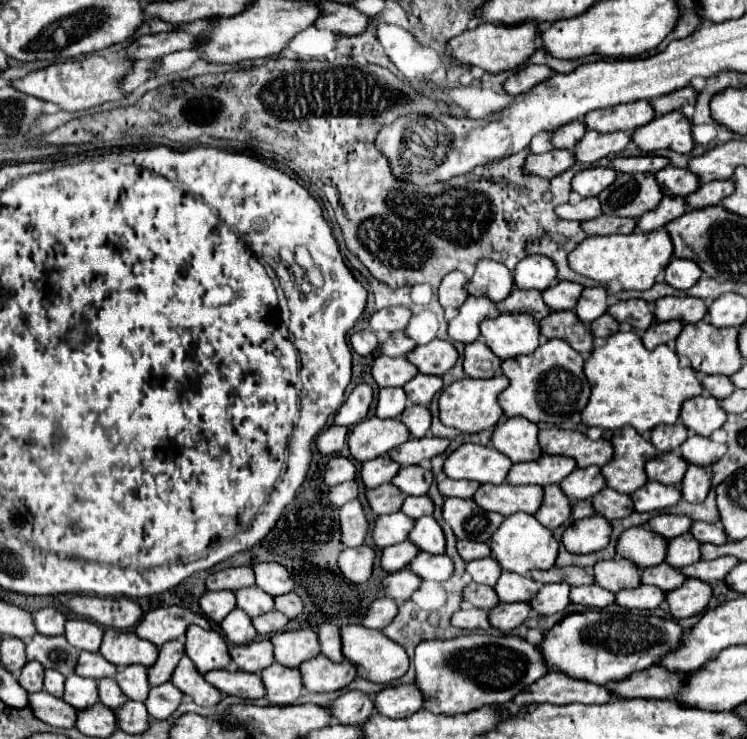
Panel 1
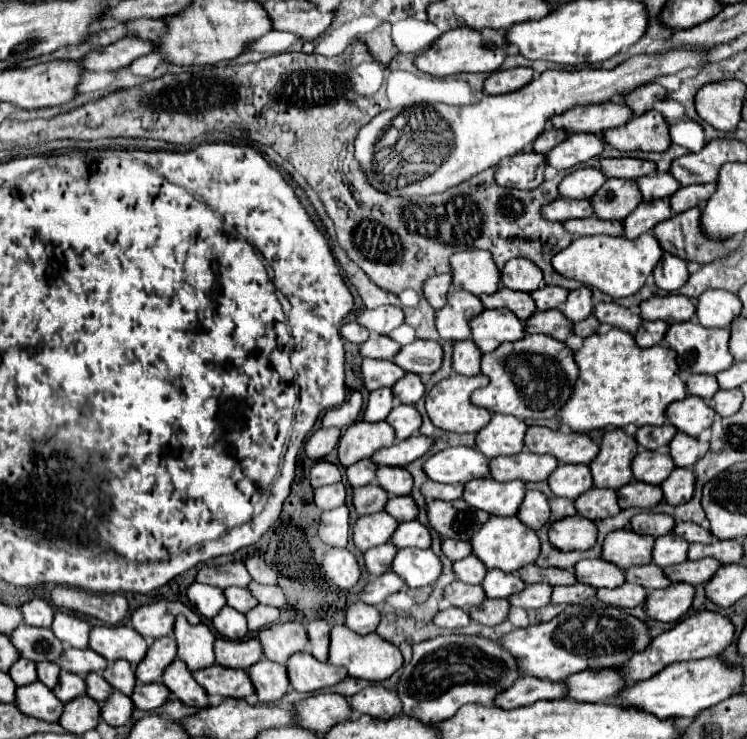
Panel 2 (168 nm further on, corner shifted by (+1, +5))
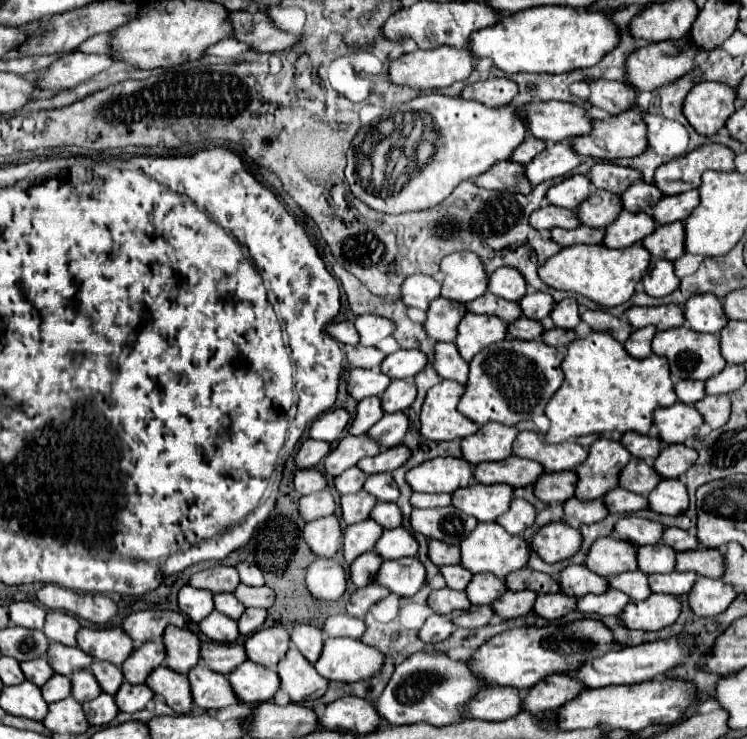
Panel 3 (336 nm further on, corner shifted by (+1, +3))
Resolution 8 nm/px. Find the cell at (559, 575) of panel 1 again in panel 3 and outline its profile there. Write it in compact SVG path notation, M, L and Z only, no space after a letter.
M522 568L522 570L516 570L516 572L508 574L506 582L508 582L510 590L524 590L524 588L528 588L528 590L534 590L538 594L560 592L560 584L552 576L536 572L532 568Z

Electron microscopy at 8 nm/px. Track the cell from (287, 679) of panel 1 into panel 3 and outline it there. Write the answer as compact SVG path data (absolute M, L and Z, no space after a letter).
M252 660L240 664L228 680L242 702L268 702L280 688L280 676Z

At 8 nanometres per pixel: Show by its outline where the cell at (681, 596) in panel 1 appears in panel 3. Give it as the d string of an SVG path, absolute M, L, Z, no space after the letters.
M650 594L650 598L646 598L644 602L630 602L624 608L620 620L628 628L662 630L676 622L680 610L682 610L680 598L672 594Z

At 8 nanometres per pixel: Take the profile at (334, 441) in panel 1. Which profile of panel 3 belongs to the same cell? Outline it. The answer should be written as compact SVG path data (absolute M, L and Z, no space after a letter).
M308 438L302 442L298 454L296 454L296 464L300 468L312 468L316 466L326 454L330 452L330 444L324 442L324 440L314 440L314 438Z

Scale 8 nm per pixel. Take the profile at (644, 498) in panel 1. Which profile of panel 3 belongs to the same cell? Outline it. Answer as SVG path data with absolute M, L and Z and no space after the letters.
M614 488L604 496L604 502L608 506L610 512L618 512L618 514L626 514L626 512L636 512L636 510L644 510L648 508L648 498L634 494L630 490L624 488Z

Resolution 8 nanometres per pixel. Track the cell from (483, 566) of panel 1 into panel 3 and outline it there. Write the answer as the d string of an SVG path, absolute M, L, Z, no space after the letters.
M456 564L456 566L444 566L444 568L440 568L440 572L446 578L448 588L452 588L452 590L464 590L468 586L468 582L472 580L472 572L466 570L460 564Z

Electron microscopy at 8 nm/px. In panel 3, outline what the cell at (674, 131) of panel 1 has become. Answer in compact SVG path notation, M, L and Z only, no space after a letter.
M628 110L608 120L596 120L592 132L574 138L572 146L576 146L582 156L604 160L640 156L648 148L646 122L636 110Z

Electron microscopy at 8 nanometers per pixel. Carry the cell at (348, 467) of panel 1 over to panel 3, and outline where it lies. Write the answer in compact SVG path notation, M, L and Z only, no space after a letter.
M304 468L298 470L294 476L294 486L300 494L314 494L314 492L322 492L328 488L328 480L322 472L314 470L314 468Z

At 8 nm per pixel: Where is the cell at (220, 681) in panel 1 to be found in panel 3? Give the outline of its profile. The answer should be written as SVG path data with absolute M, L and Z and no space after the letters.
M204 662L188 672L188 680L192 684L194 704L204 710L220 710L224 706L240 702L228 678L220 672L210 670L208 666L204 666Z

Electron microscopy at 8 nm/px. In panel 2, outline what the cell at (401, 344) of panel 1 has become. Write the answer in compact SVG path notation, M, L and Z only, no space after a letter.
M372 334L360 346L362 358L378 358L378 360L394 360L394 356L396 356L398 350L400 350L398 342L394 342L388 336L380 336L380 334Z

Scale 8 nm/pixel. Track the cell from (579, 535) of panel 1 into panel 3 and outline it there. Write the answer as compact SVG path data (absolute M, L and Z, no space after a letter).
M550 522L542 526L532 538L534 550L548 564L574 556L580 550L580 544L582 544L580 530L564 522Z

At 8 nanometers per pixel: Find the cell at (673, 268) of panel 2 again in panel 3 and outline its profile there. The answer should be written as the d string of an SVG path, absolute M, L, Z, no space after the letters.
M654 258L652 266L642 278L642 284L644 284L644 292L648 292L650 296L662 298L680 286L680 278L676 276L674 264L670 260Z

